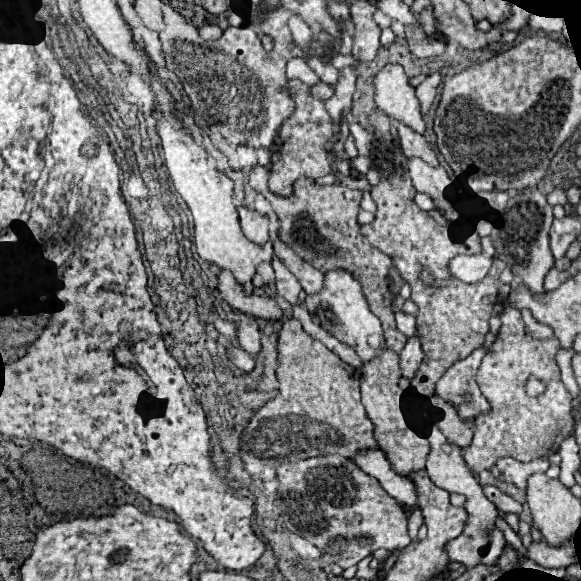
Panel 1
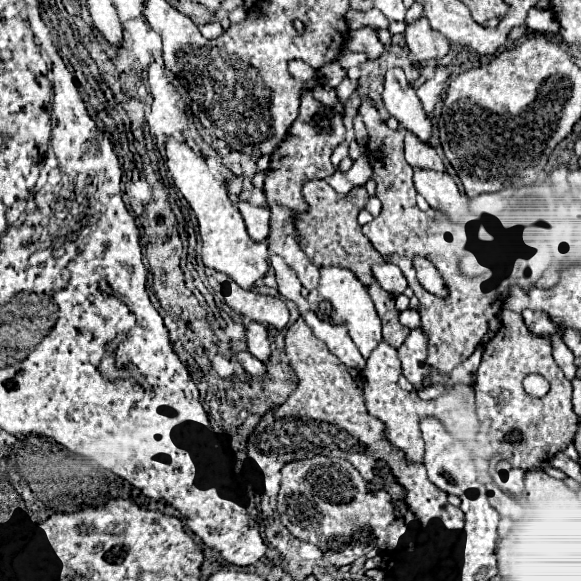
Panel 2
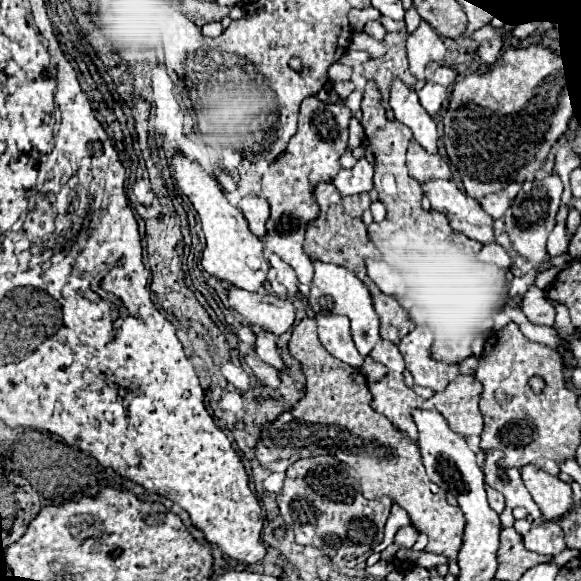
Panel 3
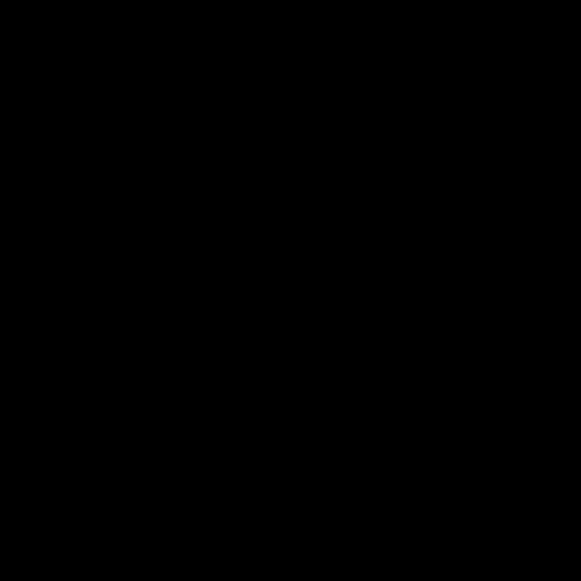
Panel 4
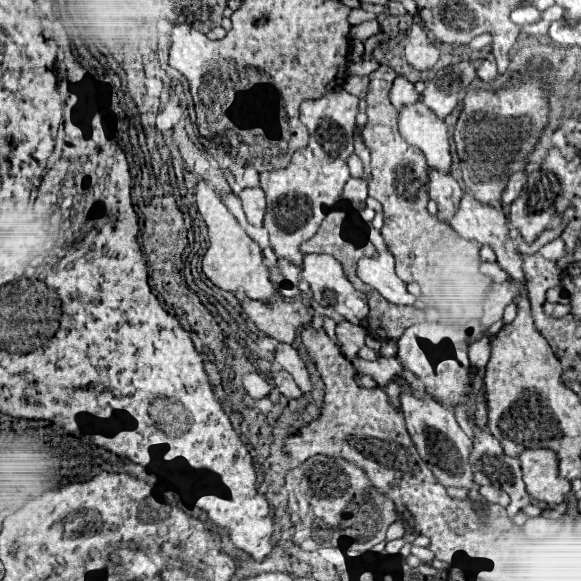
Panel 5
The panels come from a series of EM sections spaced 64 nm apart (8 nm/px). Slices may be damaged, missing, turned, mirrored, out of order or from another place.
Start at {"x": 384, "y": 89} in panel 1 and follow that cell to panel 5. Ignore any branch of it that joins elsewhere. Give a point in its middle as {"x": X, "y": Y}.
{"x": 420, "y": 126}

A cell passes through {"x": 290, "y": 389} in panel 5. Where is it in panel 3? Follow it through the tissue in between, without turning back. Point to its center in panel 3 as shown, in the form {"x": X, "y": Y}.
{"x": 269, "y": 375}

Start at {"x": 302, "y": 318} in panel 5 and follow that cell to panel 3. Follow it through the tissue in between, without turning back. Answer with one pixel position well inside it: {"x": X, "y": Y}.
{"x": 277, "y": 314}

